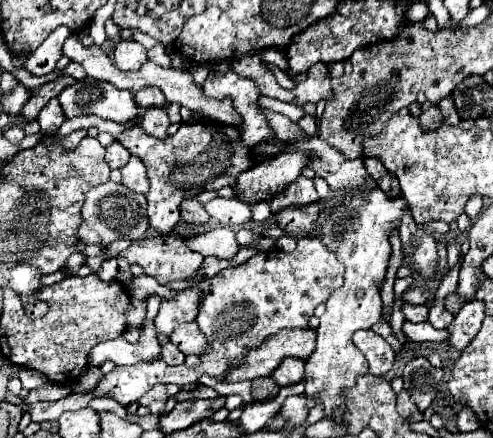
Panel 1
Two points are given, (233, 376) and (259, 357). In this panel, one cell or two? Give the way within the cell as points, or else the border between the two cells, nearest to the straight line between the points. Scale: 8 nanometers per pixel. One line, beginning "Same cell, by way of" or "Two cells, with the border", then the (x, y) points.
Same cell, by way of (251, 370)

